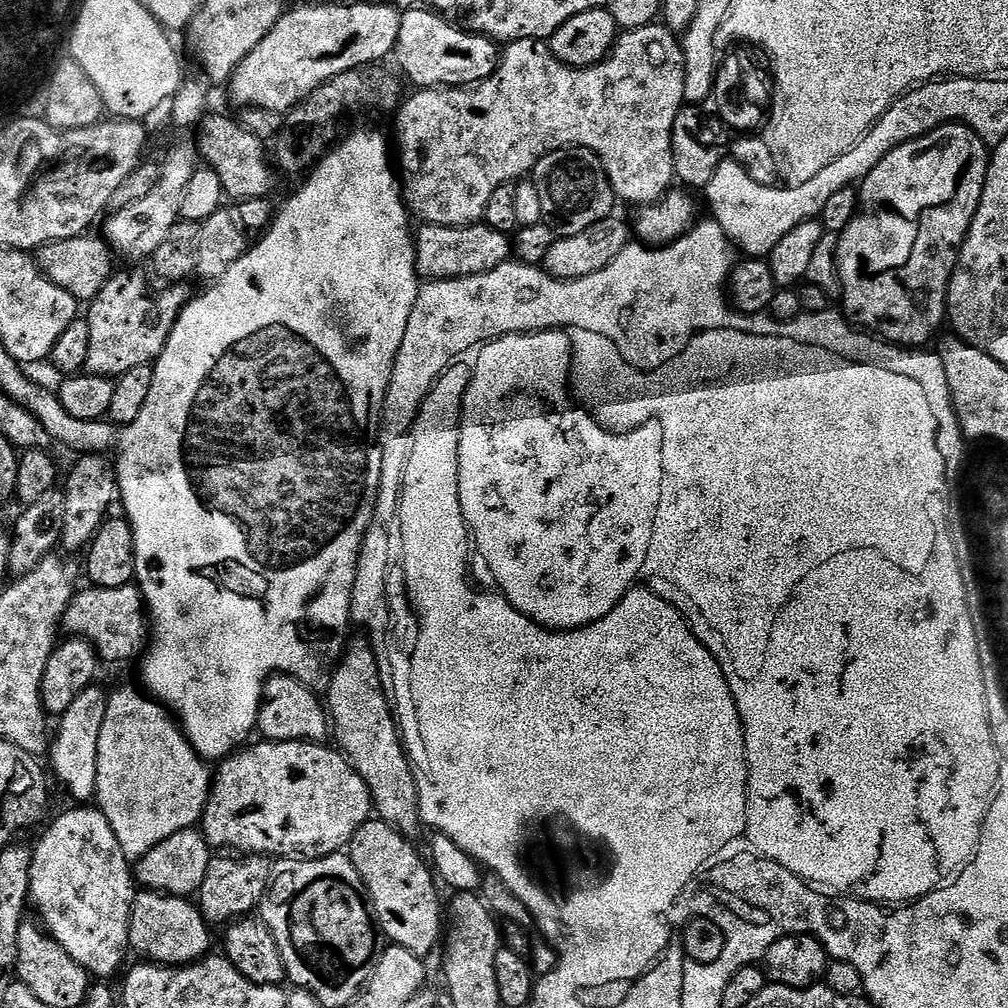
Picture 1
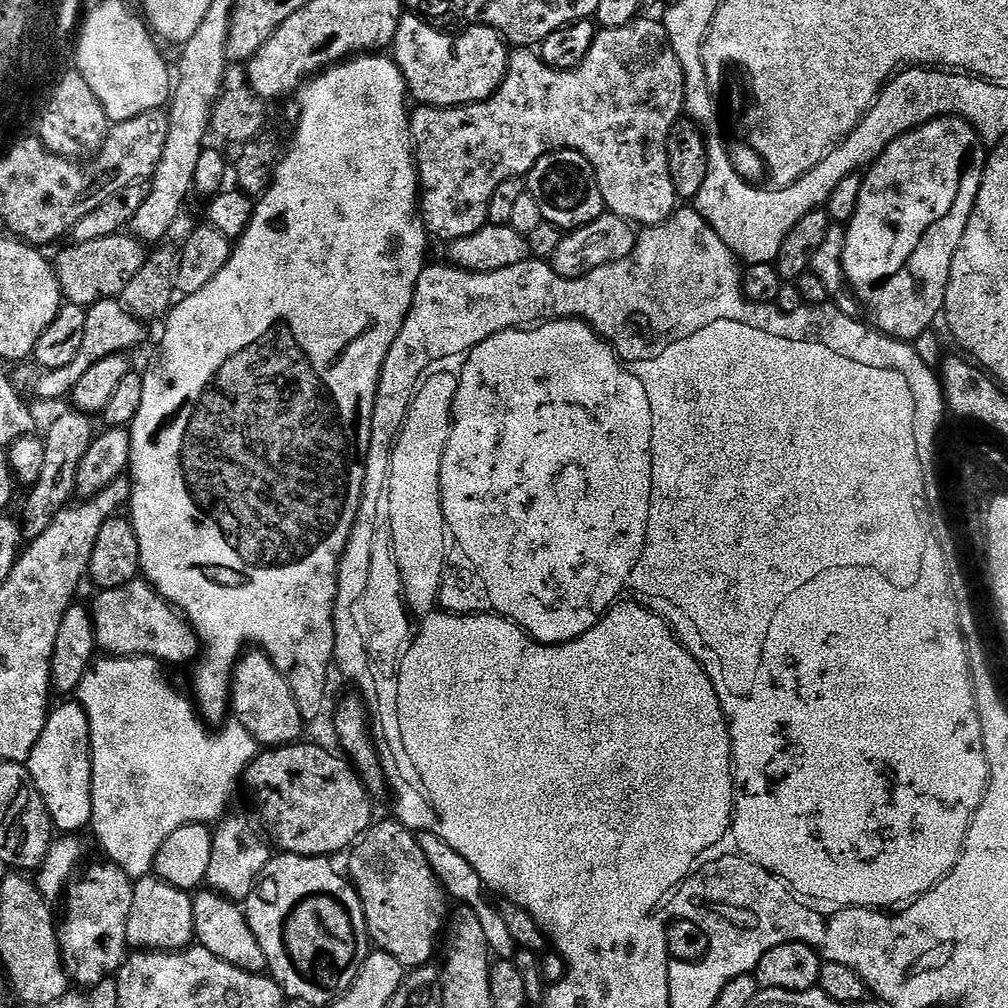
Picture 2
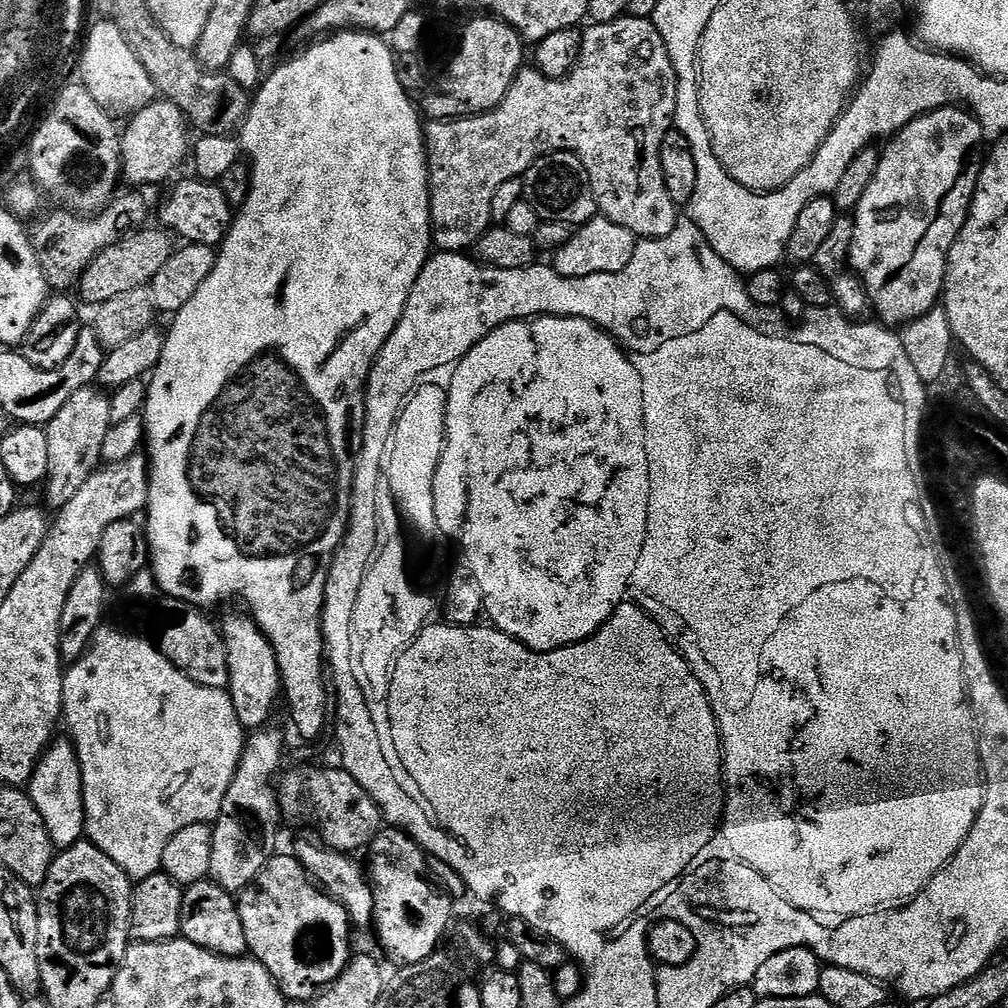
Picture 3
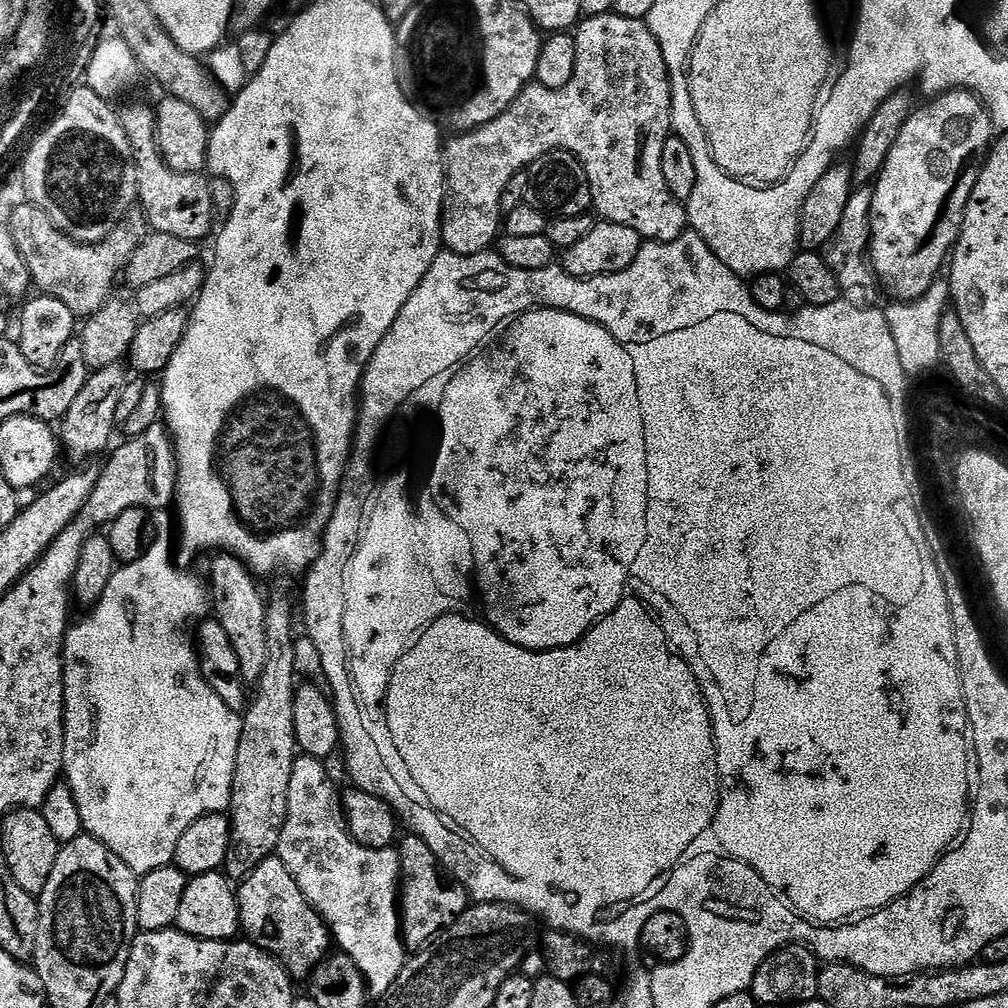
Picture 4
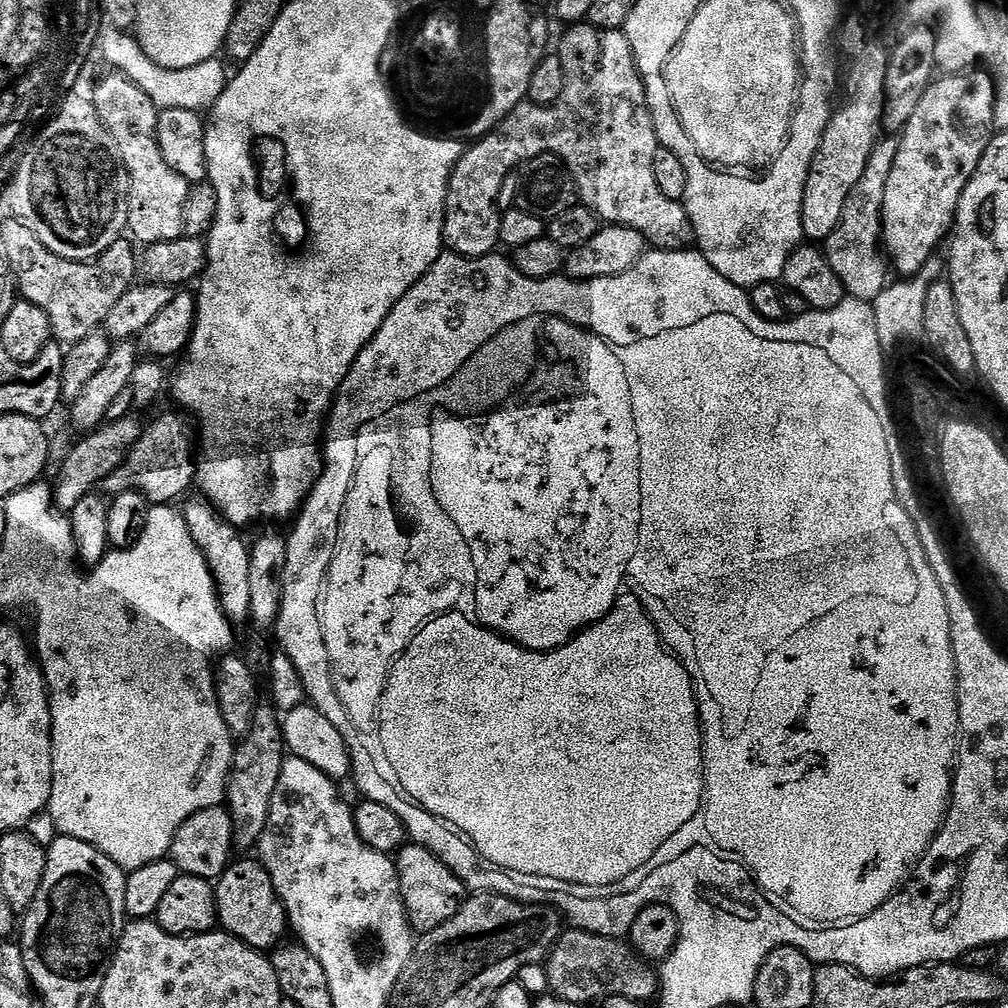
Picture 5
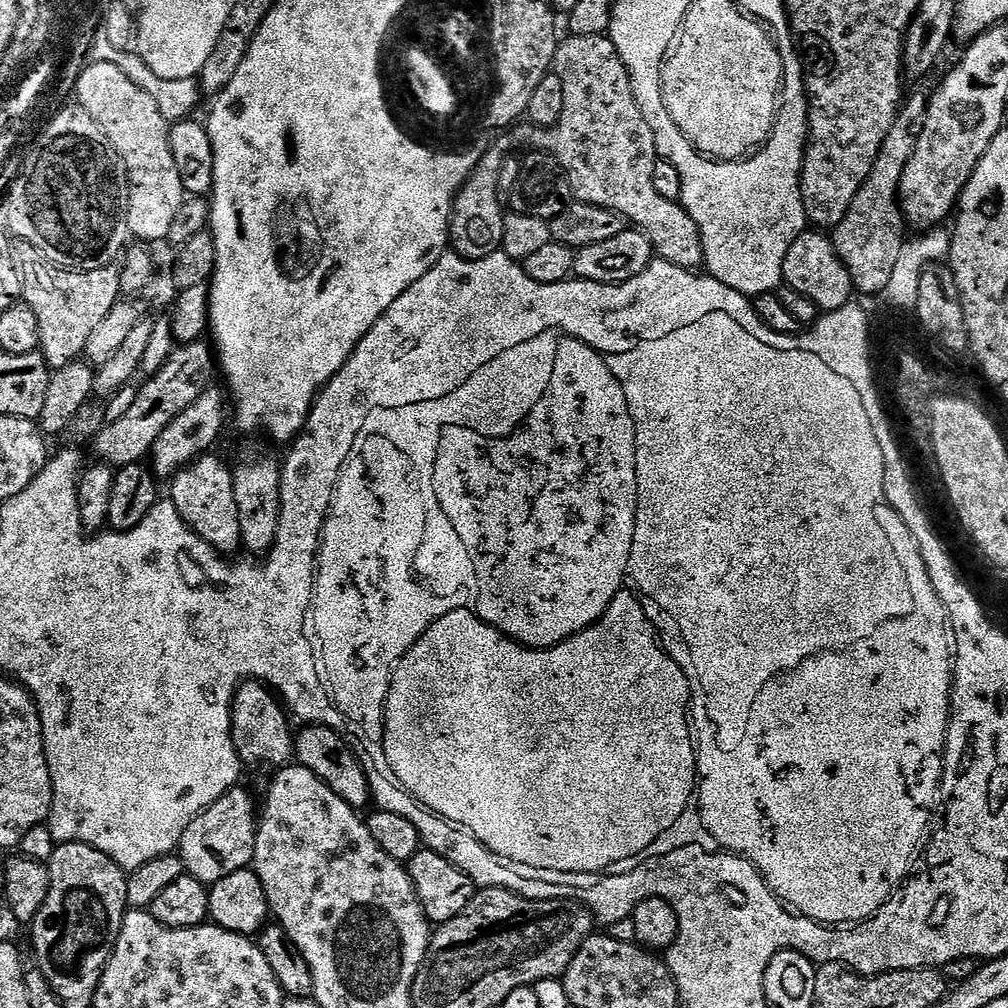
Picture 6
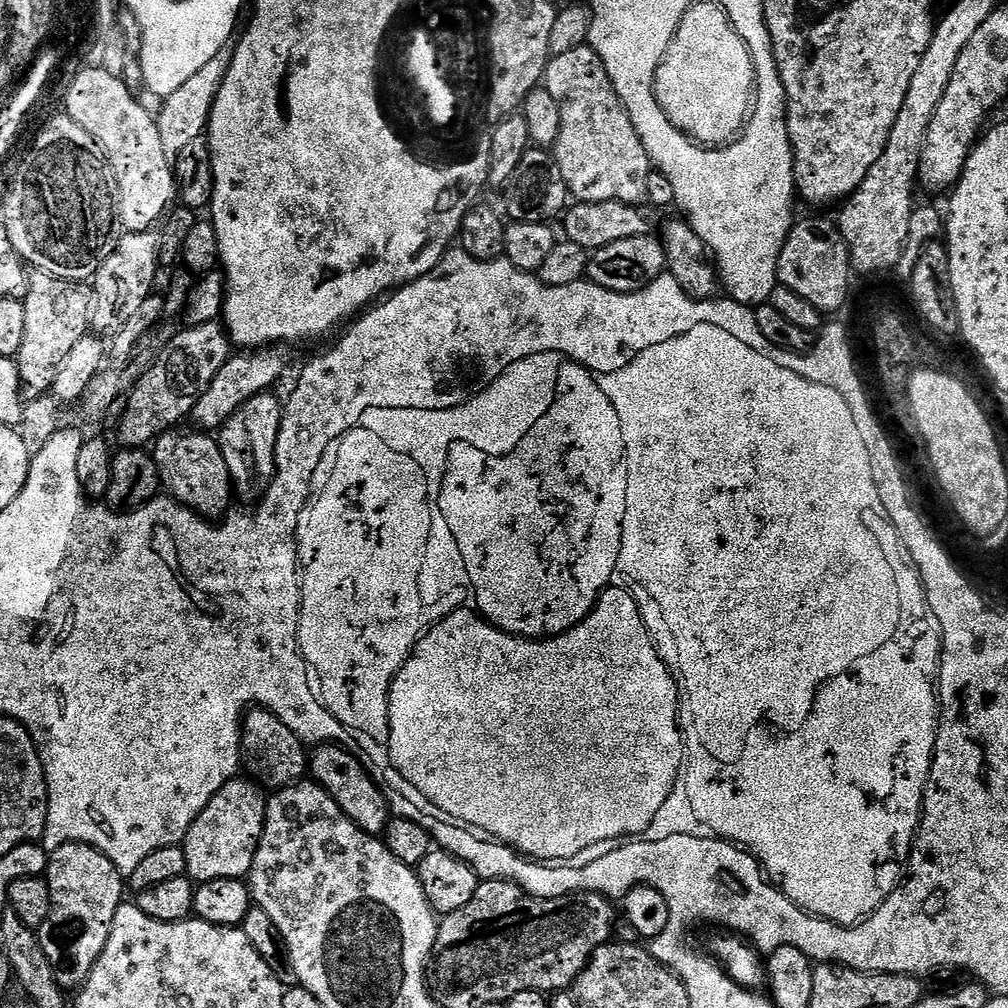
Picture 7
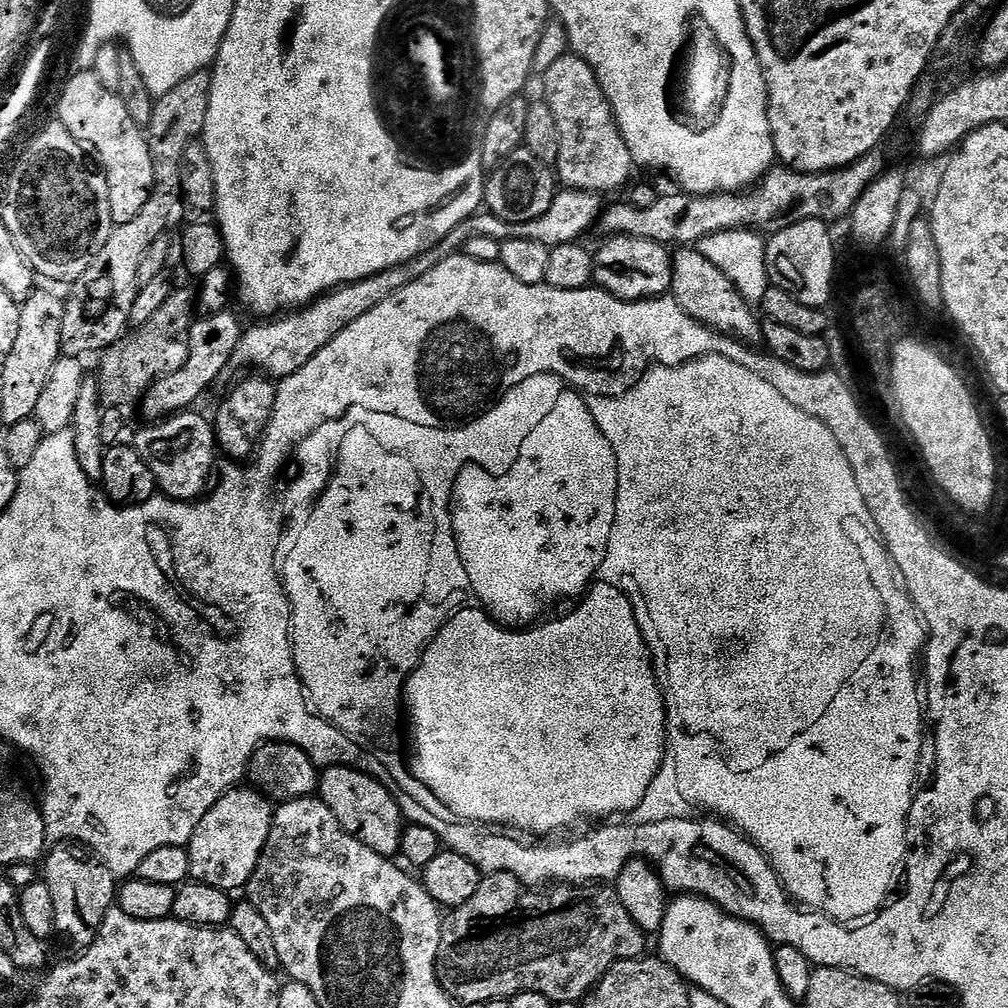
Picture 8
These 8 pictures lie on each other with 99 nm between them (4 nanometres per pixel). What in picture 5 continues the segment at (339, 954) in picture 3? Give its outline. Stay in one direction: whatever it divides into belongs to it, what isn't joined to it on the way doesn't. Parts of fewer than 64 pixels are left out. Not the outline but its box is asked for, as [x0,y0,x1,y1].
[215,859,289,950]

